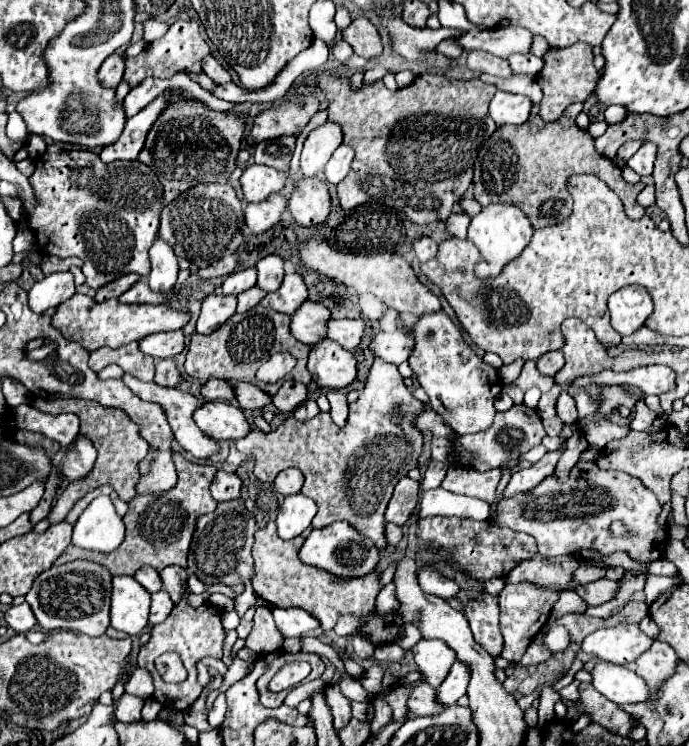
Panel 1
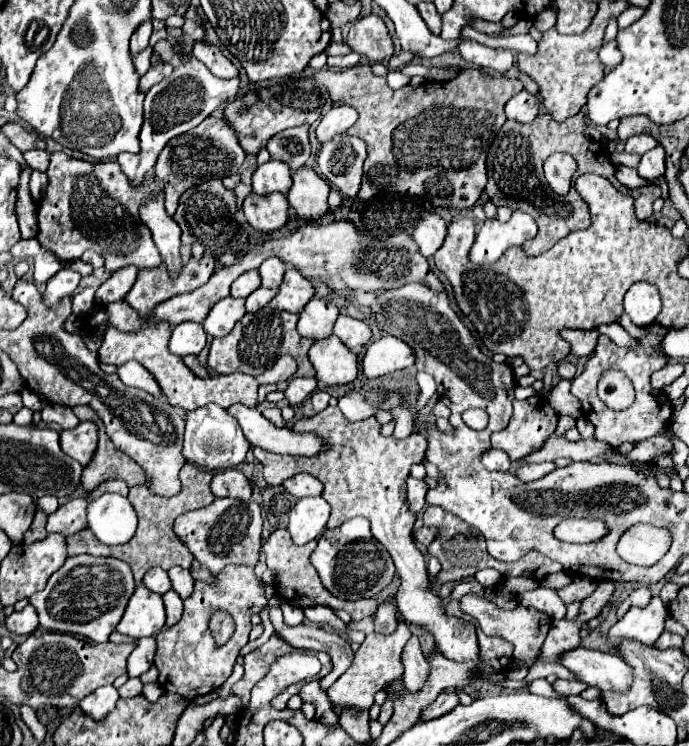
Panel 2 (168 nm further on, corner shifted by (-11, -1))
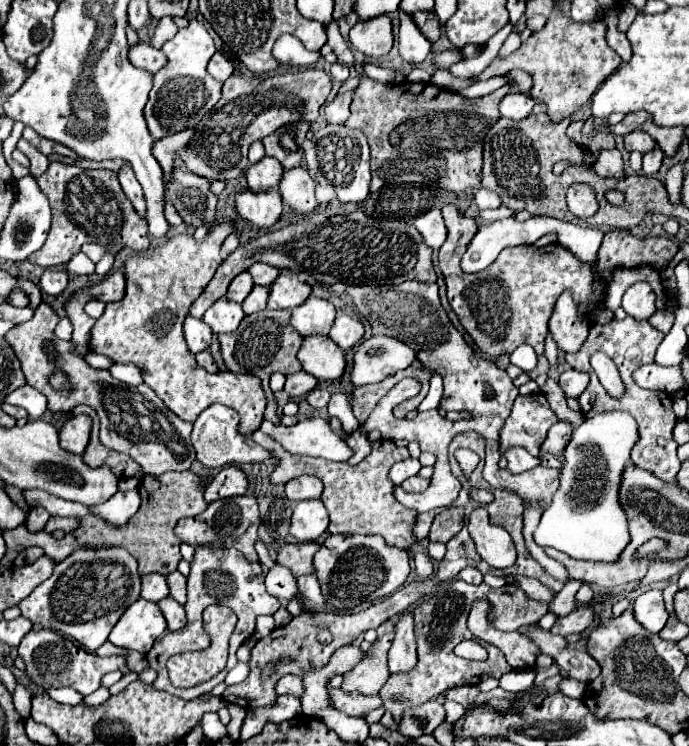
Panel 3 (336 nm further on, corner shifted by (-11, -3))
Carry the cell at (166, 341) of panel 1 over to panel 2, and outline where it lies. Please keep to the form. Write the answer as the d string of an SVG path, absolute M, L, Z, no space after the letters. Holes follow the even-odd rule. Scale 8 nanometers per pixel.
M180 323L172 329L168 349L174 355L198 355L206 345L206 333L200 323Z

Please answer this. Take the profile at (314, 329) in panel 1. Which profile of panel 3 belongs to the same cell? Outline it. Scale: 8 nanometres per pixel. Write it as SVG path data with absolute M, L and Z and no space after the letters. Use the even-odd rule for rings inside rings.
M310 295L300 307L292 309L292 327L302 335L328 335L336 319L336 309L330 301Z

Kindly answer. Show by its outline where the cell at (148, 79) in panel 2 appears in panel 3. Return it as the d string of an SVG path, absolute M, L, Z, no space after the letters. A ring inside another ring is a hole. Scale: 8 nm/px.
M138 41L136 45L130 45L128 57L132 61L132 65L146 69L150 73L158 73L162 69L162 65L166 63L166 57L160 49L154 49L150 43Z

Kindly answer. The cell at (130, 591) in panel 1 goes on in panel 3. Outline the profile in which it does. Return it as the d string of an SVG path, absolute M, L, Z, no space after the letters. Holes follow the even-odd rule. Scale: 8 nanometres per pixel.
M138 599L114 625L108 641L116 647L146 655L154 641L166 631L166 619L156 603Z

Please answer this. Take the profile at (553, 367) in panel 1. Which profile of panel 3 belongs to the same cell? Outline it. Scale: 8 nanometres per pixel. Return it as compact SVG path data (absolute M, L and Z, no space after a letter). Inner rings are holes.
M568 369L560 375L560 387L568 397L580 397L580 393L584 393L584 389L588 387L588 381L588 373L576 369Z

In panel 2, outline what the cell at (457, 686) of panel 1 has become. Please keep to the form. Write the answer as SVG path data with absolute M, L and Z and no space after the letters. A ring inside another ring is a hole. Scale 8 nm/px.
M442 691L442 693L436 697L436 701L422 711L422 719L436 719L436 717L440 717L440 715L452 711L458 703L460 703L460 701L458 701L458 693L444 693L444 691Z

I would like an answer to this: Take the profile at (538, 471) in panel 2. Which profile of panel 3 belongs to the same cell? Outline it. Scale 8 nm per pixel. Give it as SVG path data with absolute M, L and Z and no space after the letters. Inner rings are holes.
M508 447L504 457L508 459L508 469L512 473L524 473L536 465L540 465L540 459L538 457L532 457L526 449L522 447Z

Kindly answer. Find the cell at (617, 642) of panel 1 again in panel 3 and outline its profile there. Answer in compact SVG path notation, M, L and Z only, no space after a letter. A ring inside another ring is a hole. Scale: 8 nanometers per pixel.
M650 589L646 593L642 593L636 601L634 601L634 613L638 623L648 629L650 633L660 633L662 627L668 621L668 611L664 607L662 601L662 591L660 589Z

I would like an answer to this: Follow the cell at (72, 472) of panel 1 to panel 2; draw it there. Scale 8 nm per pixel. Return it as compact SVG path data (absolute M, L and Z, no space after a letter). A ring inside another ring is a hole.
M92 421L80 423L76 429L68 429L60 433L60 445L66 455L76 459L82 467L92 461L98 443L98 427Z

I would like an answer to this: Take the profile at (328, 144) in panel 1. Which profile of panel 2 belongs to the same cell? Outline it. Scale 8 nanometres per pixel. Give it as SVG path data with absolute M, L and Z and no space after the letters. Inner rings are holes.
M336 105L336 109L332 107L320 121L320 125L316 127L316 139L320 141L320 145L324 145L328 139L334 139L336 135L342 135L348 131L348 127L352 127L358 119L358 113L348 107L348 105Z

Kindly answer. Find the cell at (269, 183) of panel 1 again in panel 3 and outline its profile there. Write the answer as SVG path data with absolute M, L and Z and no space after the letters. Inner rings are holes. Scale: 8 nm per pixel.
M264 157L258 163L250 165L244 171L244 177L248 181L250 191L266 191L266 189L276 189L282 177L282 165L274 157Z

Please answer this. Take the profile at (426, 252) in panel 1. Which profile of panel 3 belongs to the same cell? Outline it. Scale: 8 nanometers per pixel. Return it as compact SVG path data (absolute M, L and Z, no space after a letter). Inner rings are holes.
M430 209L424 215L418 215L416 221L414 221L414 225L422 233L424 243L428 247L432 247L434 251L440 249L440 245L446 239L446 225L444 225L440 209Z

